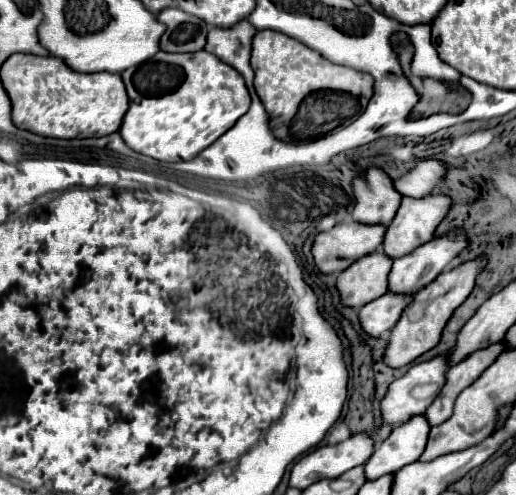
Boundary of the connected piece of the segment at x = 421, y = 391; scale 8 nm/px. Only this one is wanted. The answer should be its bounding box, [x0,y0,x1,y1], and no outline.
[379,356,447,428]

